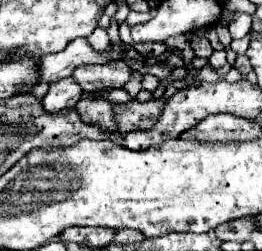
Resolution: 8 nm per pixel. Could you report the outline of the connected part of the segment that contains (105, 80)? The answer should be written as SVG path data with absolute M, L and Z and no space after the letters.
M112 62L102 66L80 66L74 70L74 78L84 92L96 92L102 88L124 88L132 78L132 68L126 62Z

